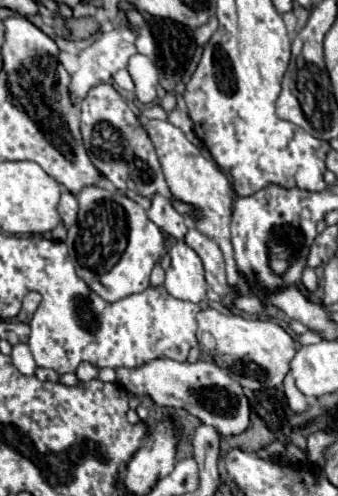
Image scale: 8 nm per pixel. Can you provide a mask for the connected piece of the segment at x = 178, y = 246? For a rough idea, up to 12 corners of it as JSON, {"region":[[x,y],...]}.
{"region":[[185,241],[169,249],[165,289],[175,299],[203,303],[201,259]]}

